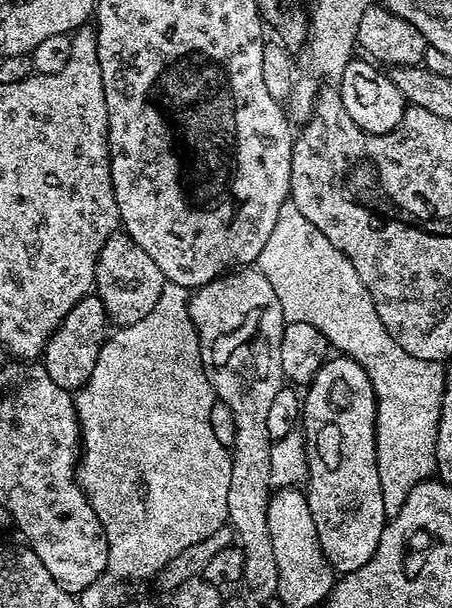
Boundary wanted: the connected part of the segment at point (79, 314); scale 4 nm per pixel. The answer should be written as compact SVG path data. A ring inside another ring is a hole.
M96 295L80 299L80 303L76 303L76 307L68 311L60 327L48 339L46 351L40 358L41 364L46 366L48 375L56 382L56 387L77 391L86 386L108 336L106 325L108 326L106 308Z

